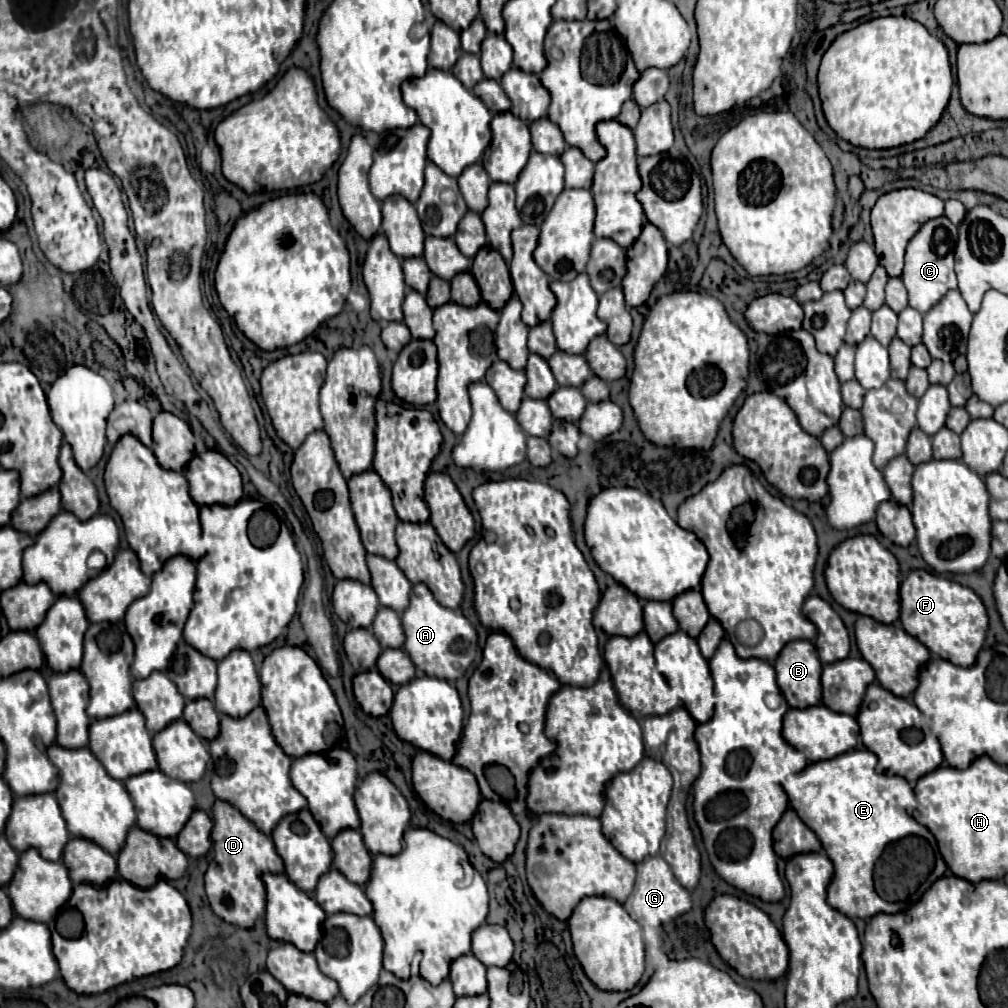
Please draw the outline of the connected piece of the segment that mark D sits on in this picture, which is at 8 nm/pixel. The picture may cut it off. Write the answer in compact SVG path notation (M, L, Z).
M215 800L215 804L213 804L211 840L213 840L213 860L217 864L209 864L209 868L205 872L205 892L207 892L209 904L211 904L213 912L217 916L221 916L225 922L231 922L239 928L253 928L255 920L259 916L263 916L263 912L265 912L265 886L263 886L261 874L263 872L277 872L277 874L283 872L283 860L275 852L273 840L267 834L263 834L253 822L245 820L245 816L241 816L241 812L237 812L237 808L233 808L229 802L223 802L223 800Z

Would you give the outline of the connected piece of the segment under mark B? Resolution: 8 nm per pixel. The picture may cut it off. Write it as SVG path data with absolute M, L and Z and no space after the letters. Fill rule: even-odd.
M809 640L789 642L775 660L777 684L791 708L809 708L821 702L821 662Z

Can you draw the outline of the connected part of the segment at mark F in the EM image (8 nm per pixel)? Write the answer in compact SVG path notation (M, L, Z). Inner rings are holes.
M911 570L901 582L901 626L905 632L921 640L933 656L949 660L957 666L973 666L983 646L989 618L981 598L959 582L939 578L927 570Z

